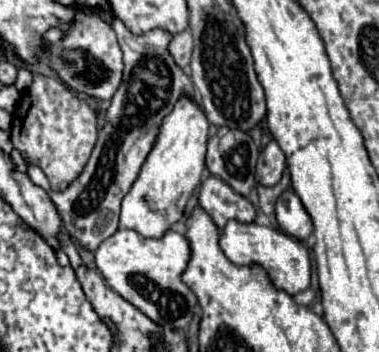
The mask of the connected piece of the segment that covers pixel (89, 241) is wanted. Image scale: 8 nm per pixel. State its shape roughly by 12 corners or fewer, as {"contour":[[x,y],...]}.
{"contour":[[110,24],[122,82],[84,172],[50,198],[88,250],[116,232],[120,202],[162,118],[192,80],[172,34]]}

